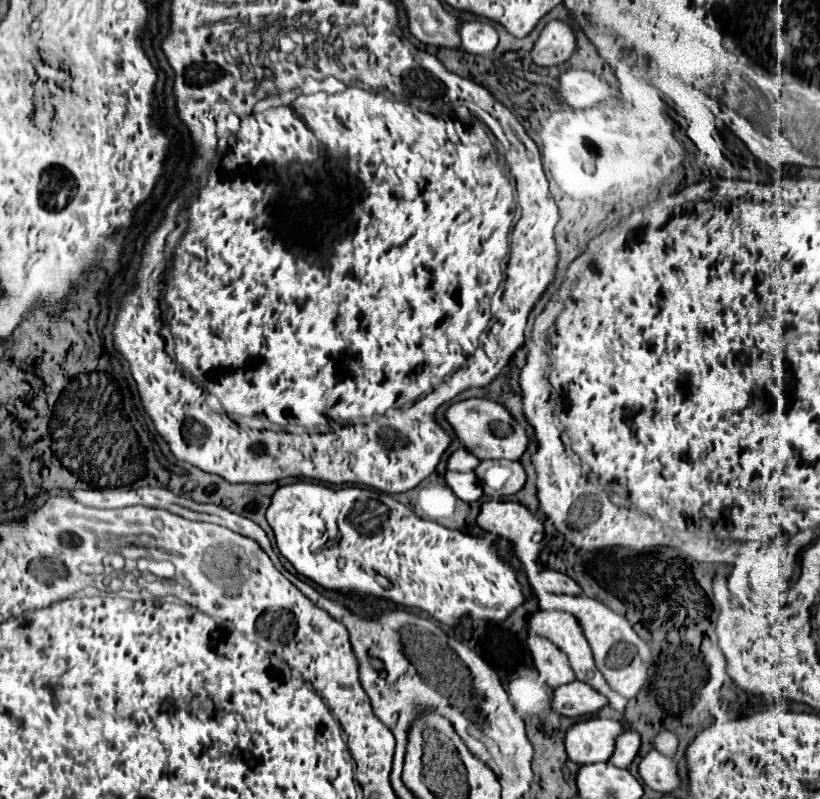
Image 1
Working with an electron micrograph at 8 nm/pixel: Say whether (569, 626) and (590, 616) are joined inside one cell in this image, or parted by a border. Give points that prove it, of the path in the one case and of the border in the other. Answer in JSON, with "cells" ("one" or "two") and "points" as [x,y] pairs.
{"cells":"two","points":[[553,610],[570,612],[573,616],[577,617],[577,620],[580,620],[585,636],[589,641],[589,646],[592,648],[594,659]]}

